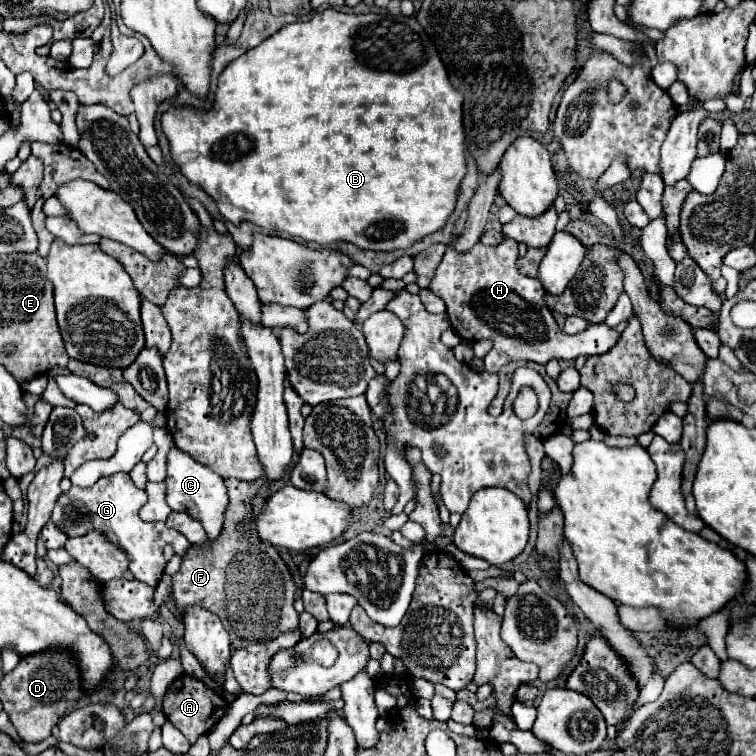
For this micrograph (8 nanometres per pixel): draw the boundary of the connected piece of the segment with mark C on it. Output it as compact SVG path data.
M172 443L170 453L168 453L168 461L166 461L164 485L166 485L166 501L168 501L170 509L190 513L194 519L204 523L204 529L210 539L218 537L218 531L222 529L222 515L228 507L228 495L226 495L226 487L224 487L222 477L218 477L210 469L202 467L198 461L194 461L188 453L184 453L182 449L178 449Z

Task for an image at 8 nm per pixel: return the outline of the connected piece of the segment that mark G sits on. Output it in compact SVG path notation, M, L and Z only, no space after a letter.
M118 473L118 481L112 477L100 477L92 487L82 489L72 485L68 493L62 493L52 511L52 523L62 529L68 537L80 537L88 531L102 533L114 547L122 549L130 561L130 571L134 577L150 587L160 583L166 559L162 549L170 544L175 553L183 557L190 542L175 529L168 529L164 523L146 523L140 519L138 511L146 503L146 491L138 489L128 473Z

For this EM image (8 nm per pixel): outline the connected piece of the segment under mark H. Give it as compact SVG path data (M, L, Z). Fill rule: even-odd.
M508 237L496 247L486 247L478 241L464 253L448 247L434 271L434 277L430 279L430 291L446 301L452 329L458 331L462 339L494 341L490 353L484 357L484 369L488 373L498 373L504 365L520 359L544 365L552 357L558 357L562 361L576 359L580 355L600 355L618 341L618 333L604 323L590 325L588 331L582 331L578 335L566 335L564 331L560 331L552 311L544 301L544 287L538 279L520 273L516 259L518 243Z

